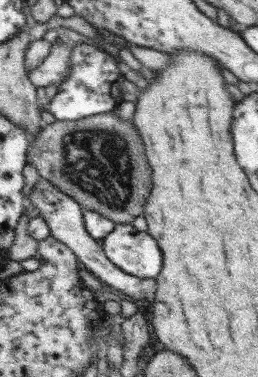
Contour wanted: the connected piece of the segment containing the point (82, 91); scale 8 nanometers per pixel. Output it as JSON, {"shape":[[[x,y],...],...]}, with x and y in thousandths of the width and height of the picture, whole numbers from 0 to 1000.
{"shape":[[[302,111],[283,143],[275,199],[229,228],[229,244],[202,265],[190,294],[229,321],[337,316],[360,302],[399,305],[446,286],[446,271],[461,271],[461,228],[461,180],[442,151],[415,135],[376,130],[376,122]]]}

